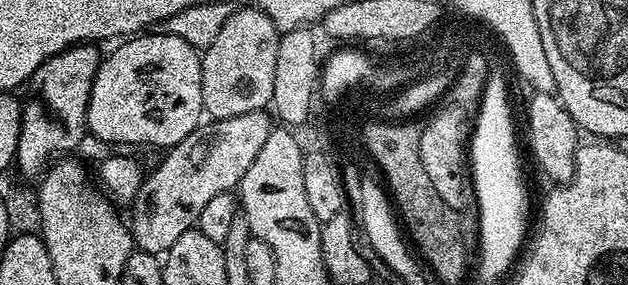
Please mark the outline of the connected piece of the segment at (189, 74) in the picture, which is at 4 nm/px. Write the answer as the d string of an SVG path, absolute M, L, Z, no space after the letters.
M141 32L121 41L117 50L103 55L94 84L90 88L87 133L104 142L129 142L132 146L176 146L201 125L202 100L201 51L186 44L184 38L163 32Z

